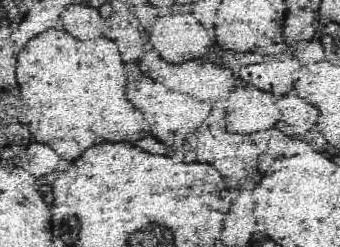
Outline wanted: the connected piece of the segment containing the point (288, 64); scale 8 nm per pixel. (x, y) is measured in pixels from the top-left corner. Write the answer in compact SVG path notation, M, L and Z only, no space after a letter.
M290 50L278 54L270 60L260 60L254 66L242 70L242 78L246 84L270 94L270 96L286 96L294 90L294 74L300 70L300 64L292 56Z

